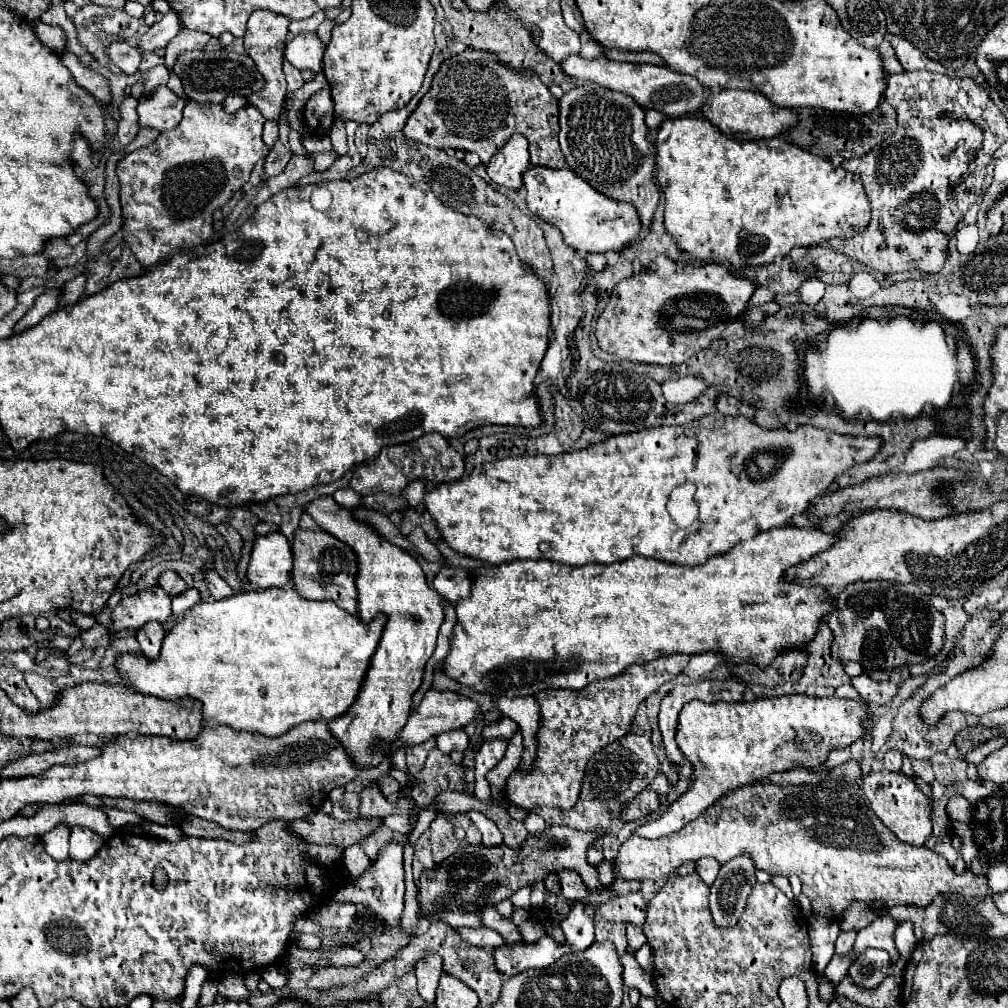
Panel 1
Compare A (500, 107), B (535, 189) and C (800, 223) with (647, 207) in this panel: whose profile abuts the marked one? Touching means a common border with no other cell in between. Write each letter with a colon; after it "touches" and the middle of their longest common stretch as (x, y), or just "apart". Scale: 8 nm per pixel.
A: touches (559, 132)
B: touches (607, 197)
C: touches (654, 166)

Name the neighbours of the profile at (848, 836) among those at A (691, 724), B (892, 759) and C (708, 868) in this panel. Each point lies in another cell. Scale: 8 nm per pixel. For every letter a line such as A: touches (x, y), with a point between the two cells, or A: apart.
A: touches (697, 816)
B: apart
C: touches (712, 858)

